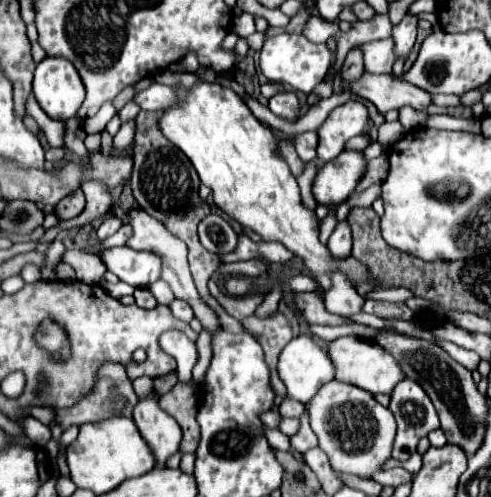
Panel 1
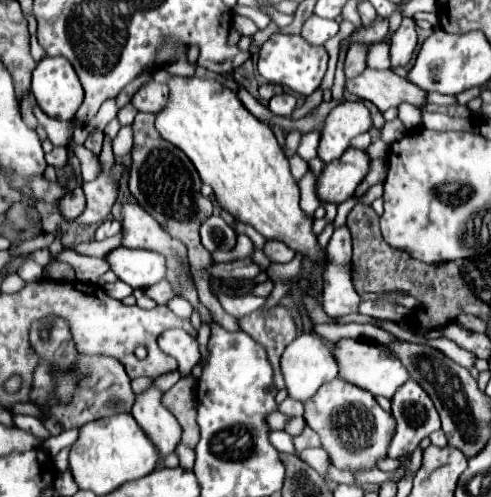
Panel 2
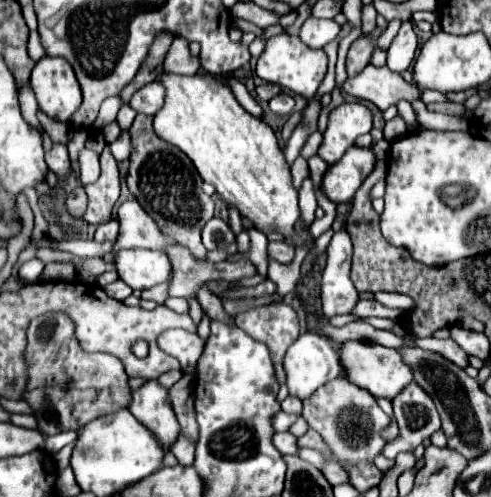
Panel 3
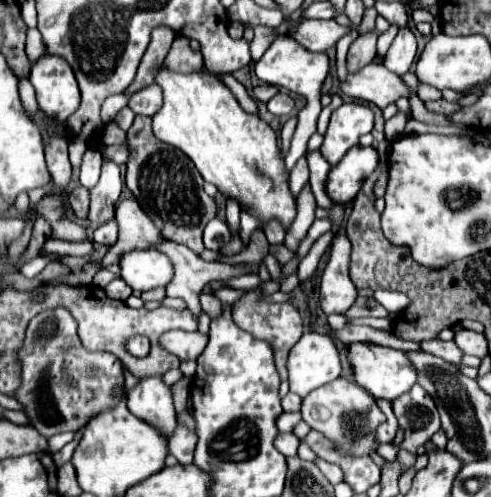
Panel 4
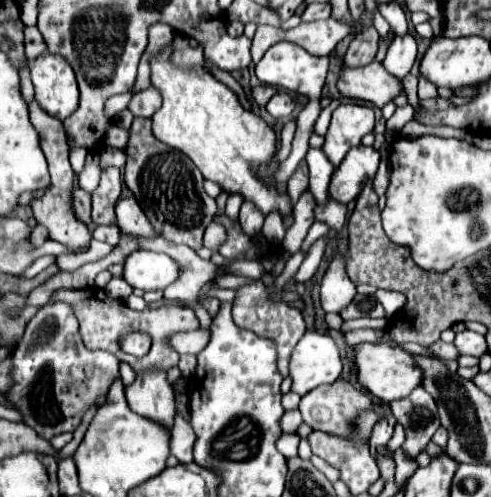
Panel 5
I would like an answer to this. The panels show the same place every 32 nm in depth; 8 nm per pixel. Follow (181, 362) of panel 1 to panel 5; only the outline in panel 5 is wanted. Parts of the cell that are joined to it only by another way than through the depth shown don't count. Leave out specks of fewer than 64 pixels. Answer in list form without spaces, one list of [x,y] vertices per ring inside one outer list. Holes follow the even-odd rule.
[[[198,328],[194,332],[182,332],[172,336],[170,344],[176,348],[178,354],[198,354],[210,340],[210,328]]]

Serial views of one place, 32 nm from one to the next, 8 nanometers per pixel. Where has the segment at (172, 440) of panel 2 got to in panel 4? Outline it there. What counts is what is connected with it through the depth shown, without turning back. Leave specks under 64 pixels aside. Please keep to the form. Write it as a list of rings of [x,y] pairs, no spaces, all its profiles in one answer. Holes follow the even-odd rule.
[[[144,376],[134,388],[126,390],[130,412],[158,426],[164,436],[172,436],[176,428],[176,412],[172,402],[172,390],[162,376]]]

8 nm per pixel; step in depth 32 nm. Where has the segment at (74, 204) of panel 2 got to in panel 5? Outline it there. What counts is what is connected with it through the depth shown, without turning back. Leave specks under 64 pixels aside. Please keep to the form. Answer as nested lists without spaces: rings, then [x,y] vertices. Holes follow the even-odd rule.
[[[76,188],[74,204],[76,204],[76,216],[80,216],[80,220],[84,220],[84,224],[90,226],[92,224],[92,216],[90,216],[90,212],[92,212],[92,200],[90,200],[90,196],[84,190]]]

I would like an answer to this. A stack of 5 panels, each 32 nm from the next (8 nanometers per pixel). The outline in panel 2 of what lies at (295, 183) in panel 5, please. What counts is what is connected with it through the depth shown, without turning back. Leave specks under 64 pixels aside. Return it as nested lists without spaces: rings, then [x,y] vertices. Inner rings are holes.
[[[296,156],[296,158],[290,160],[290,168],[292,168],[292,176],[294,176],[294,180],[300,182],[300,178],[308,172],[308,162],[302,160],[300,156]]]

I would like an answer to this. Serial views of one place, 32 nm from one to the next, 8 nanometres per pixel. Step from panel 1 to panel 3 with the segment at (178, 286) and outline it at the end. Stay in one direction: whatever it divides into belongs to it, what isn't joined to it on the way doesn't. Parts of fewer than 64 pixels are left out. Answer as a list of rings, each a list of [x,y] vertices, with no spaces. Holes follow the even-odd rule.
[[[126,200],[120,204],[118,222],[120,222],[120,234],[112,252],[104,256],[106,262],[112,262],[118,250],[148,248],[164,252],[164,246],[176,244],[174,240],[168,240],[168,236],[160,232],[160,228],[156,228],[156,222],[140,208],[136,200]]]

